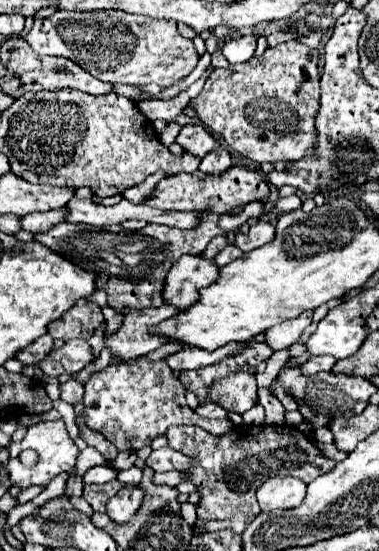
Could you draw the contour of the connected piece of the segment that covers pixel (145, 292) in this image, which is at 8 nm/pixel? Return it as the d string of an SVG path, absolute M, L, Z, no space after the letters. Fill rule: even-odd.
M249 202L245 210L237 216L201 212L201 224L193 230L147 224L145 228L135 232L123 230L121 226L117 226L115 232L111 232L107 228L59 222L49 232L33 234L33 240L45 244L49 250L61 254L65 260L81 266L83 270L97 274L97 288L103 288L109 294L109 306L115 308L119 314L127 314L133 310L161 304L161 290L163 290L165 276L169 268L175 264L175 260L179 260L183 254L201 254L213 236L227 236L249 218L261 218L261 216L265 216L263 202ZM117 248L133 248L133 254L137 256L137 262L133 264L133 268L121 262L121 258L117 256Z

